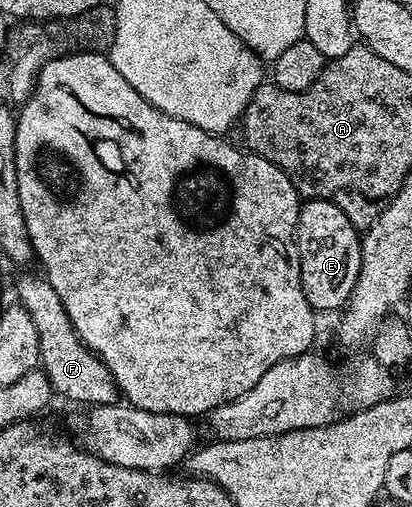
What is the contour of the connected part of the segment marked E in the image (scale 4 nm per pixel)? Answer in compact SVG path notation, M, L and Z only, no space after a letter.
M325 199L301 202L296 226L296 254L300 260L302 289L313 312L339 312L347 304L360 276L361 242L361 232L350 221L350 217L338 209L338 205Z

